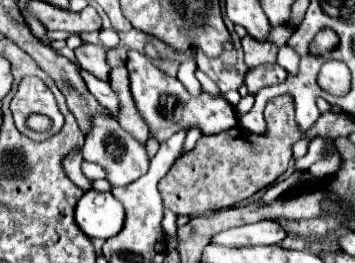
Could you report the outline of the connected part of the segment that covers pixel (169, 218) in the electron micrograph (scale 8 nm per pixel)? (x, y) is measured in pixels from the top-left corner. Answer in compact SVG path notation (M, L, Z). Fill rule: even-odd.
M166 210L166 218L164 218L164 234L166 238L174 238L177 234L177 216L170 212L170 210Z

